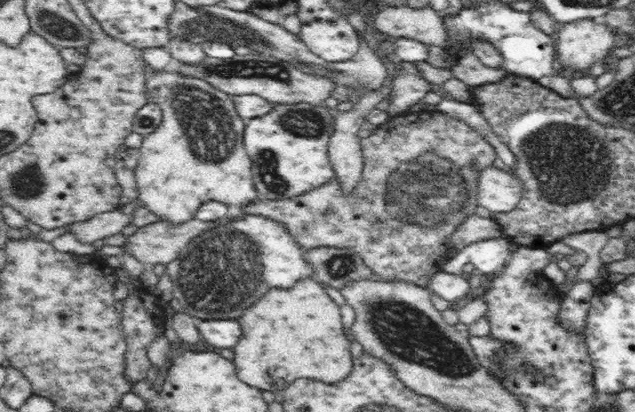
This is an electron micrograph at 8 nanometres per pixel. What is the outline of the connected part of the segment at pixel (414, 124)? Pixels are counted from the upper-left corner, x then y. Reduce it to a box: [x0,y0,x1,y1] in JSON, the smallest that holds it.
[241,111,498,288]

